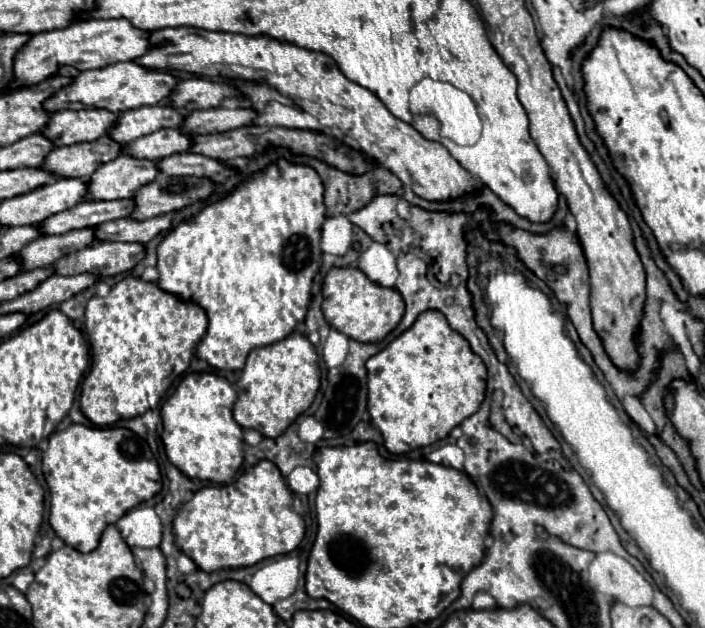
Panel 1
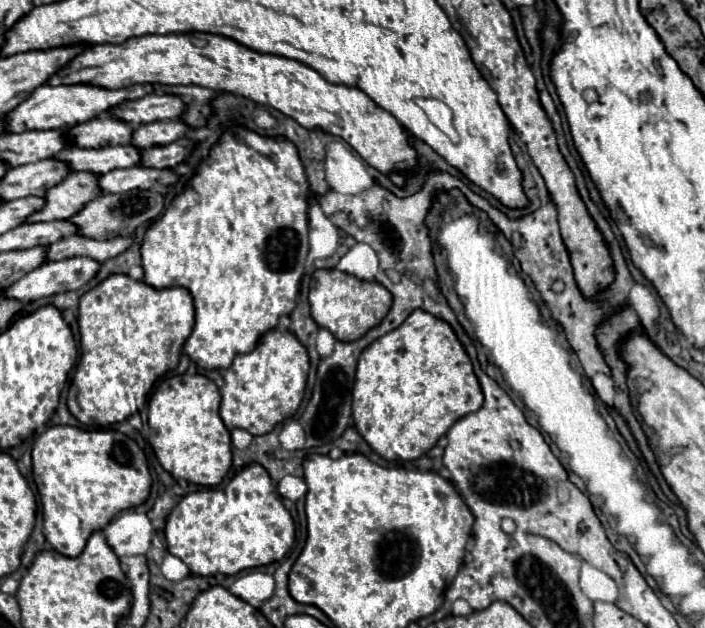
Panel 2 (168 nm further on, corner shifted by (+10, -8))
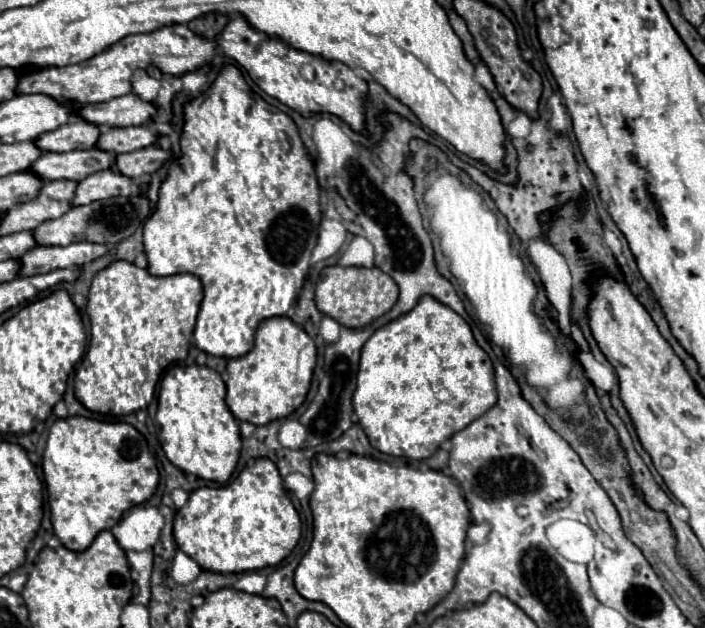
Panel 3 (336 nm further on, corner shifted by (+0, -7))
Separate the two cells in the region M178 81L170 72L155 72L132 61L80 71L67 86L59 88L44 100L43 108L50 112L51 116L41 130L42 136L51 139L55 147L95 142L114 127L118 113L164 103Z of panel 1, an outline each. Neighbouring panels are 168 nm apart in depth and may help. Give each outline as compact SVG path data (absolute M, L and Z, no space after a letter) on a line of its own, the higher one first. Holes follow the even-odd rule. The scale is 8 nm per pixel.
M132 61L116 62L104 68L80 71L64 88L59 88L43 102L45 111L53 114L63 110L103 109L126 112L141 106L164 103L178 81L170 72L155 72Z
M63 110L49 116L41 133L51 139L55 147L95 142L114 127L116 120L118 113L109 110Z

